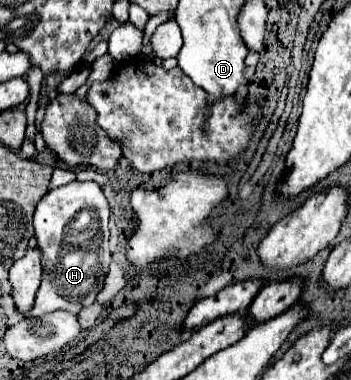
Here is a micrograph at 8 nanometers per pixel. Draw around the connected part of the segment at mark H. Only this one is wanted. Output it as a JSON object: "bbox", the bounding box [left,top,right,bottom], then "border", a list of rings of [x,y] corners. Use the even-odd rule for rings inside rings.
{"bbox":[28,180,110,316],"border":[[[74,180],[50,190],[40,200],[34,212],[34,236],[36,248],[42,254],[44,276],[28,316],[44,316],[54,310],[78,314],[82,308],[94,304],[110,264],[108,216],[108,200],[96,182]]]}

